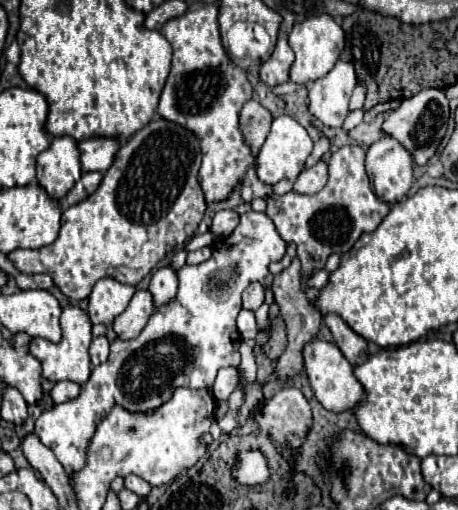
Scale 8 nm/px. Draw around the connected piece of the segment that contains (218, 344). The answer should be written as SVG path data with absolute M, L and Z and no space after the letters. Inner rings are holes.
M249 211L245 215L241 215L239 225L235 227L235 231L225 237L225 239L217 239L211 247L213 255L209 261L201 263L201 265L183 265L177 271L177 279L179 279L179 289L177 289L177 297L171 299L167 305L159 307L149 323L145 325L145 329L141 331L139 337L131 339L131 341L121 341L115 339L115 343L111 345L111 355L109 359L99 365L93 367L89 381L83 385L83 391L77 399L55 405L49 411L43 411L39 415L39 419L35 421L35 435L41 439L43 445L47 445L55 457L59 459L59 463L65 467L65 471L79 471L85 465L85 451L89 445L89 439L93 437L93 429L99 425L99 421L109 413L109 409L113 405L121 405L129 411L149 411L159 407L161 403L165 403L171 393L177 387L191 387L191 389L209 389L213 387L215 375L221 367L229 367L229 365L239 365L239 343L241 343L241 335L237 331L235 319L241 311L241 293L249 283L261 283L263 287L269 287L273 281L273 273L269 271L269 263L273 261L281 261L285 255L285 241L279 237L273 221L265 215L265 213L255 213Z

